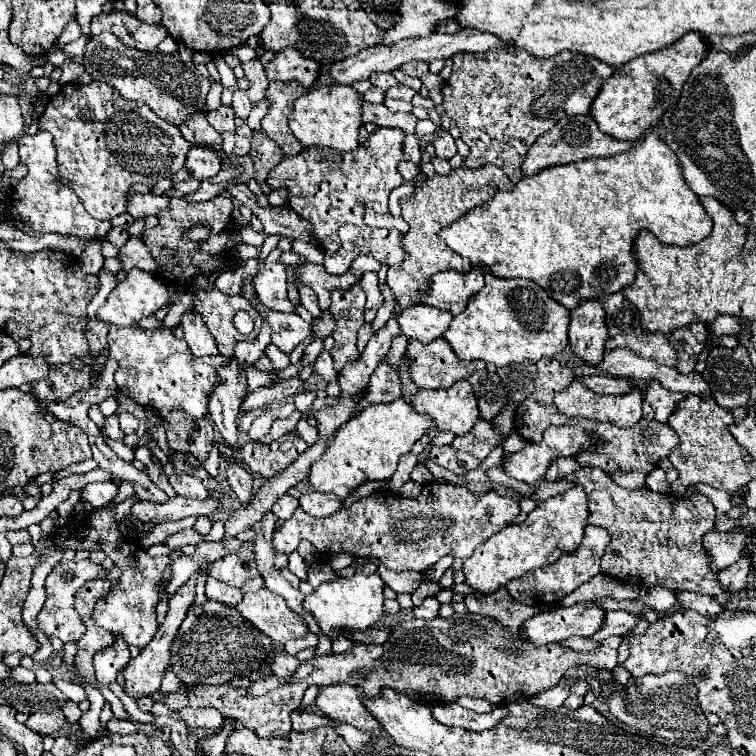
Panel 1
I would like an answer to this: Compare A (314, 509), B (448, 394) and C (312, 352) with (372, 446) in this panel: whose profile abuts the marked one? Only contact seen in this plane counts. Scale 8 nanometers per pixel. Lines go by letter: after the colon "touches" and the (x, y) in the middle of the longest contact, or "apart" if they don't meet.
A: touches (329, 494)
B: touches (419, 411)
C: apart

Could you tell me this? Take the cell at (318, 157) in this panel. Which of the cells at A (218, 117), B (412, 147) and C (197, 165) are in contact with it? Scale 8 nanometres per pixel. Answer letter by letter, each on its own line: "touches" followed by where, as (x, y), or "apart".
A: apart
B: touches (402, 146)
C: apart

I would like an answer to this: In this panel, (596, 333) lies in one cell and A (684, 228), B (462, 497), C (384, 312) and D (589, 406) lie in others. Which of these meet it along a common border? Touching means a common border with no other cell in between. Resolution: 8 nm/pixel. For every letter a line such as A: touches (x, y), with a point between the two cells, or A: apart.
A: touches (582, 300)
B: apart
C: apart
D: apart

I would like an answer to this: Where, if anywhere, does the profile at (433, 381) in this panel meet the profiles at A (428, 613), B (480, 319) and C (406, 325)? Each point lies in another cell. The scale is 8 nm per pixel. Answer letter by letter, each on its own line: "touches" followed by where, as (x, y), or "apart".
A: apart
B: touches (458, 356)
C: touches (423, 343)

